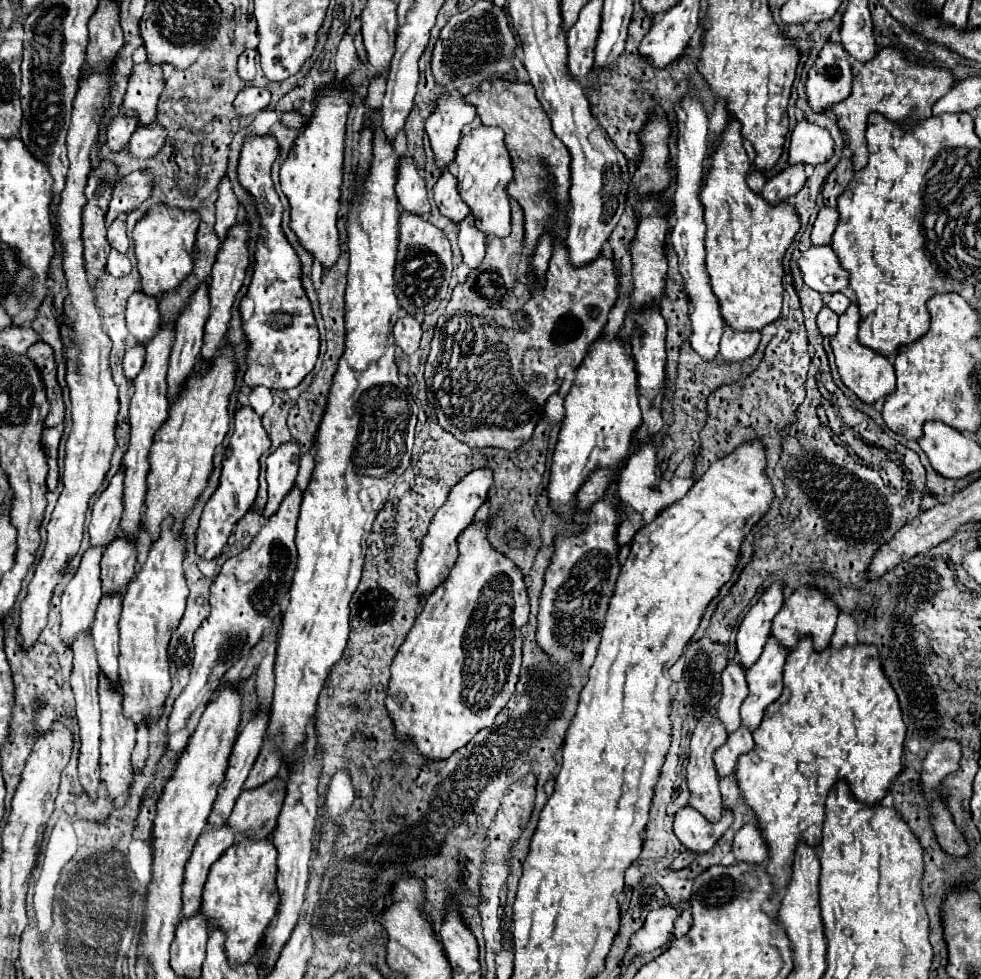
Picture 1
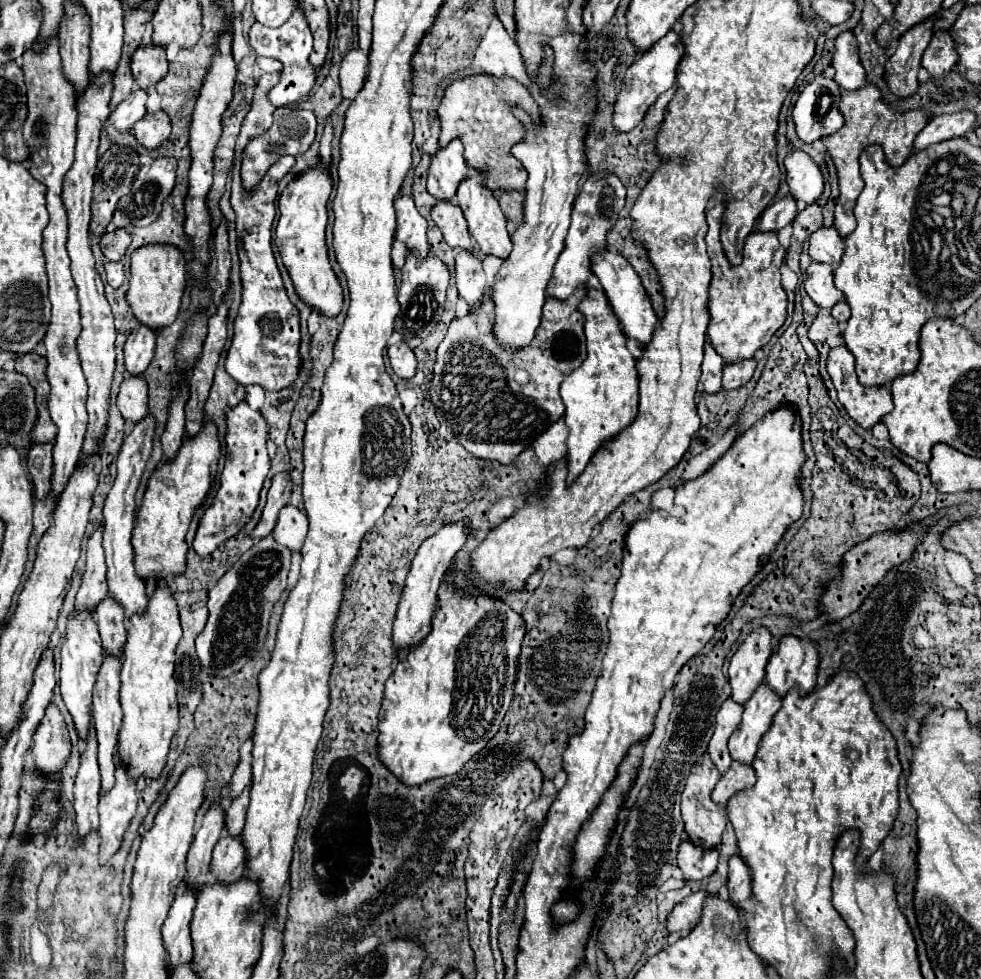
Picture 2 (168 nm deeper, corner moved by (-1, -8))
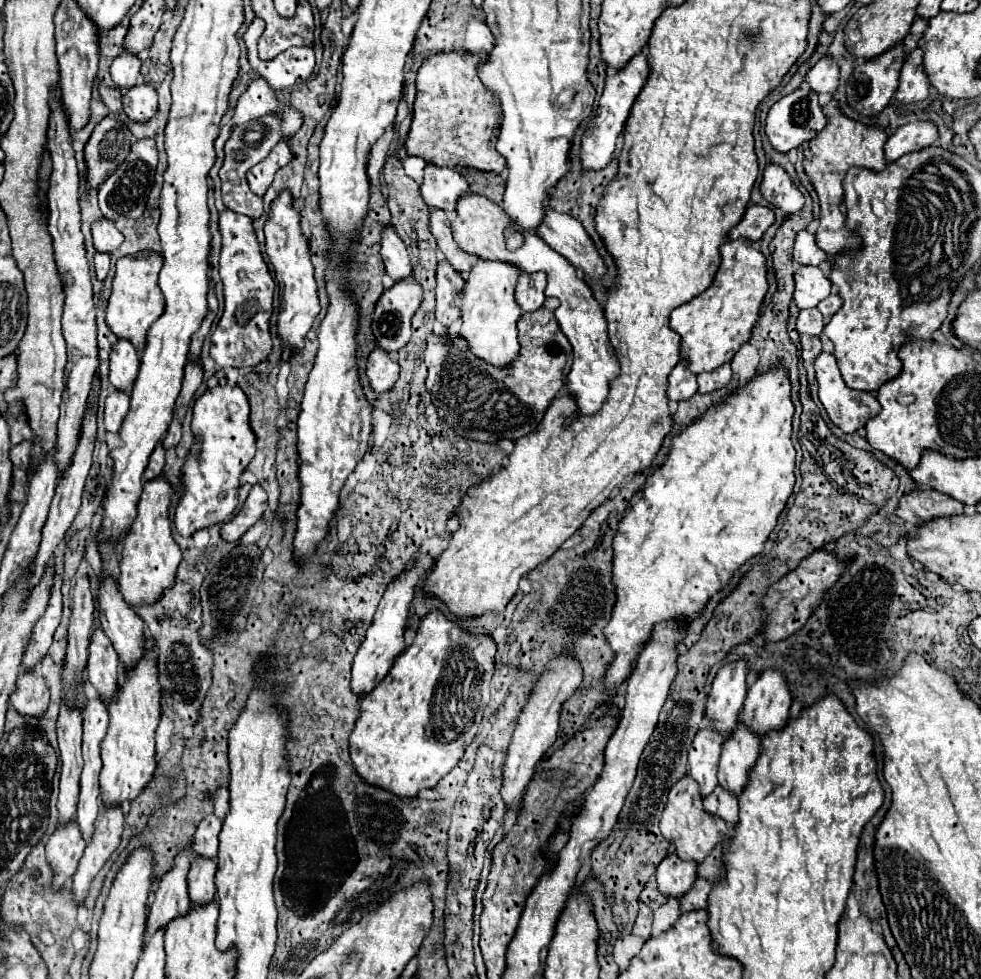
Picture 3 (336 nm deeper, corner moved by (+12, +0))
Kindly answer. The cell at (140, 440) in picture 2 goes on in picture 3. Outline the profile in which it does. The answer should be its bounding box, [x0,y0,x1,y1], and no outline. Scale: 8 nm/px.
[99,577,145,669]

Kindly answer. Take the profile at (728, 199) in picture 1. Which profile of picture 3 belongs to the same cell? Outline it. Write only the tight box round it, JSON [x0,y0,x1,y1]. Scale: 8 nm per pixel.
[669,205,775,375]

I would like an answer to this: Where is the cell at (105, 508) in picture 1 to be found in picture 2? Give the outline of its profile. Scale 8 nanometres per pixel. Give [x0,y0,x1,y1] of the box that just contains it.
[76,523,108,611]

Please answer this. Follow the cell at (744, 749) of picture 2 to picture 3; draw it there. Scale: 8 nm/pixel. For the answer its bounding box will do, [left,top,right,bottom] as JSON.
[719,721,761,797]

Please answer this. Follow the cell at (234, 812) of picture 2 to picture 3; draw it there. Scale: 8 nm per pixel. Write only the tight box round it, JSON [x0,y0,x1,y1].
[193,815,221,859]

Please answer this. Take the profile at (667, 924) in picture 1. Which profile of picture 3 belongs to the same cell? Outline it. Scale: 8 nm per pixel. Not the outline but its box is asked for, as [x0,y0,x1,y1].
[679,879,713,911]

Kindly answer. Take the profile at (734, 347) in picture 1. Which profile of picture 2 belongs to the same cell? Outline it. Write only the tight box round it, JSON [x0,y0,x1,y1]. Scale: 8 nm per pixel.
[722,359,756,389]

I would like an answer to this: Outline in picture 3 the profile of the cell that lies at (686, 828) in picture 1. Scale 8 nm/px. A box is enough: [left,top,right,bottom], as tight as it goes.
[657,853,697,897]

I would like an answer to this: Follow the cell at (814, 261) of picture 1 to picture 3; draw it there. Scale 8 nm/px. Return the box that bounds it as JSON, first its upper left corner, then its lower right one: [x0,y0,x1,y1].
[793,267,831,309]

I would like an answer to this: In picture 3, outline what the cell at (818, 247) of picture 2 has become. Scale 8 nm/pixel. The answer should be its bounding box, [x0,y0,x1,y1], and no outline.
[793,231,827,265]

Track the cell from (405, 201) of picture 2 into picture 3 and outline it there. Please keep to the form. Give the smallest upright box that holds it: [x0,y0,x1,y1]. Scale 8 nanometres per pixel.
[381,225,411,283]

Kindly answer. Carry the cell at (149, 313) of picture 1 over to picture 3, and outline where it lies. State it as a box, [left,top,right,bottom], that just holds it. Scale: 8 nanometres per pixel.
[109,341,139,391]

